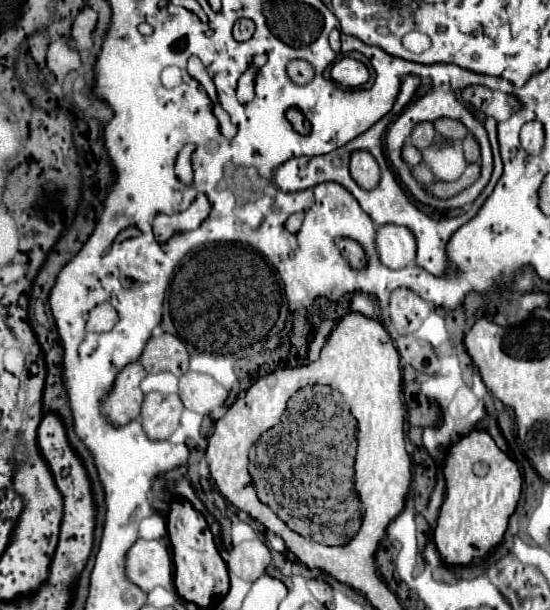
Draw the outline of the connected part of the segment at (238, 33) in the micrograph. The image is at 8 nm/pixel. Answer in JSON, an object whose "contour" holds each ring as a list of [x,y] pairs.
{"contour":[[[239,19],[233,27],[233,37],[237,41],[247,41],[255,31],[255,23],[251,19]]]}

